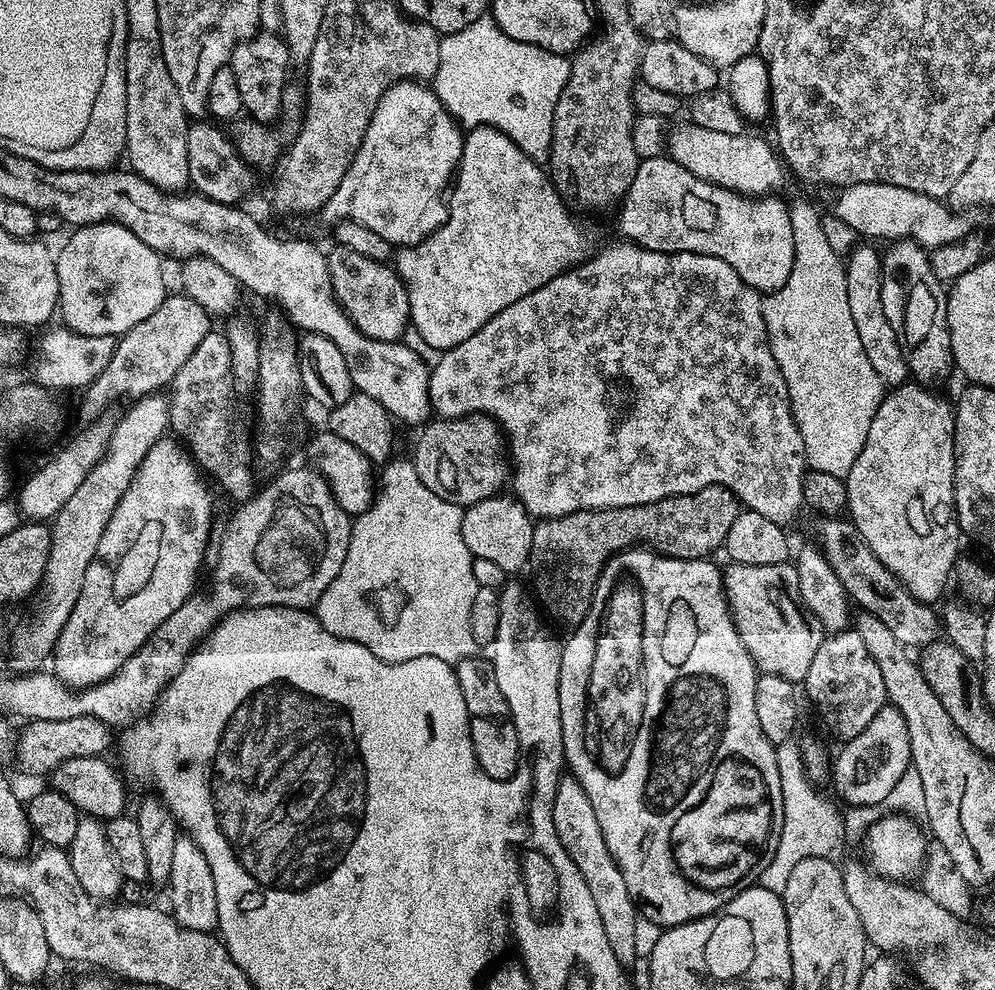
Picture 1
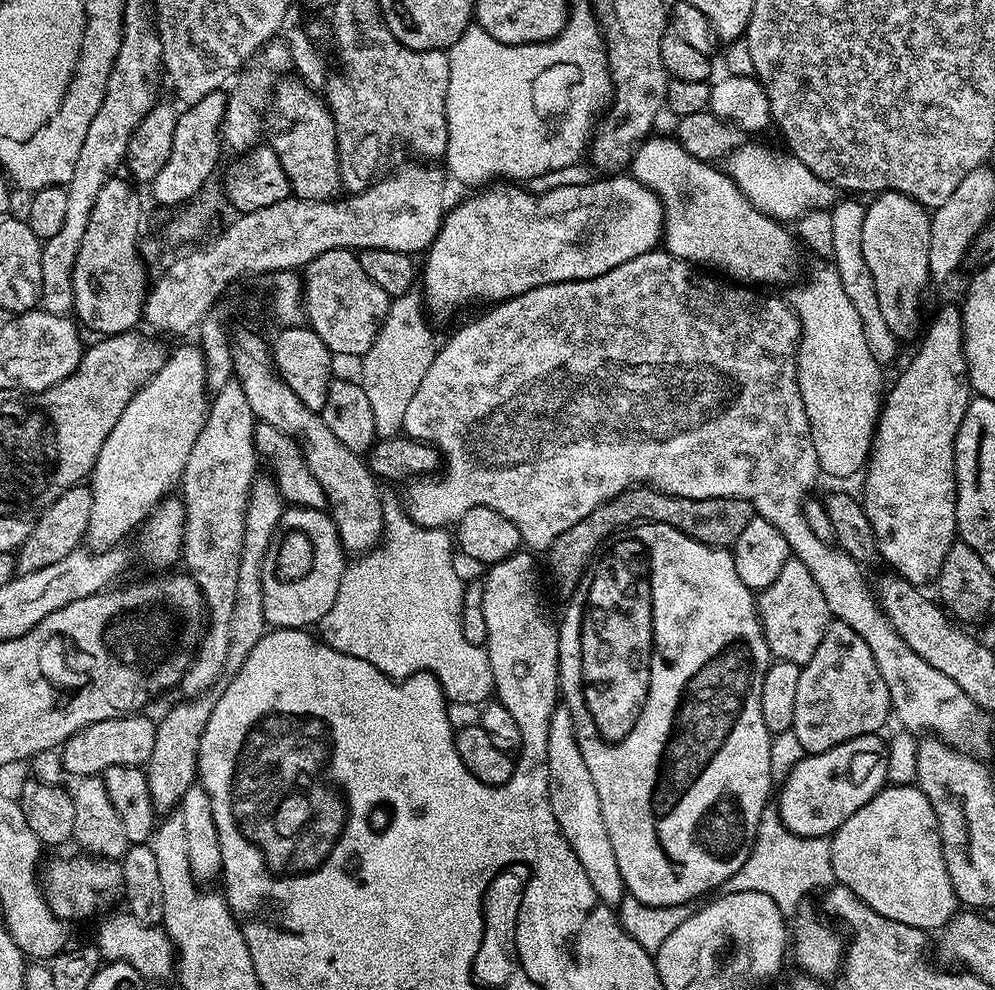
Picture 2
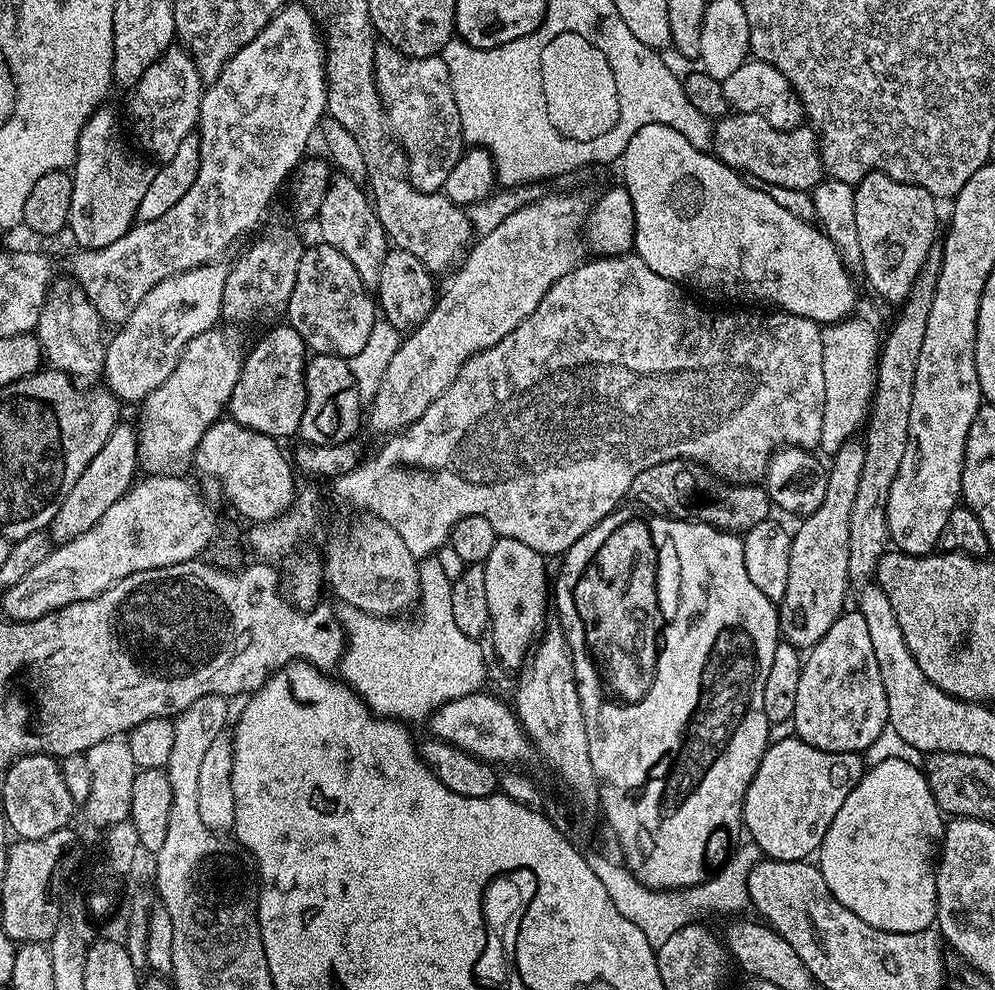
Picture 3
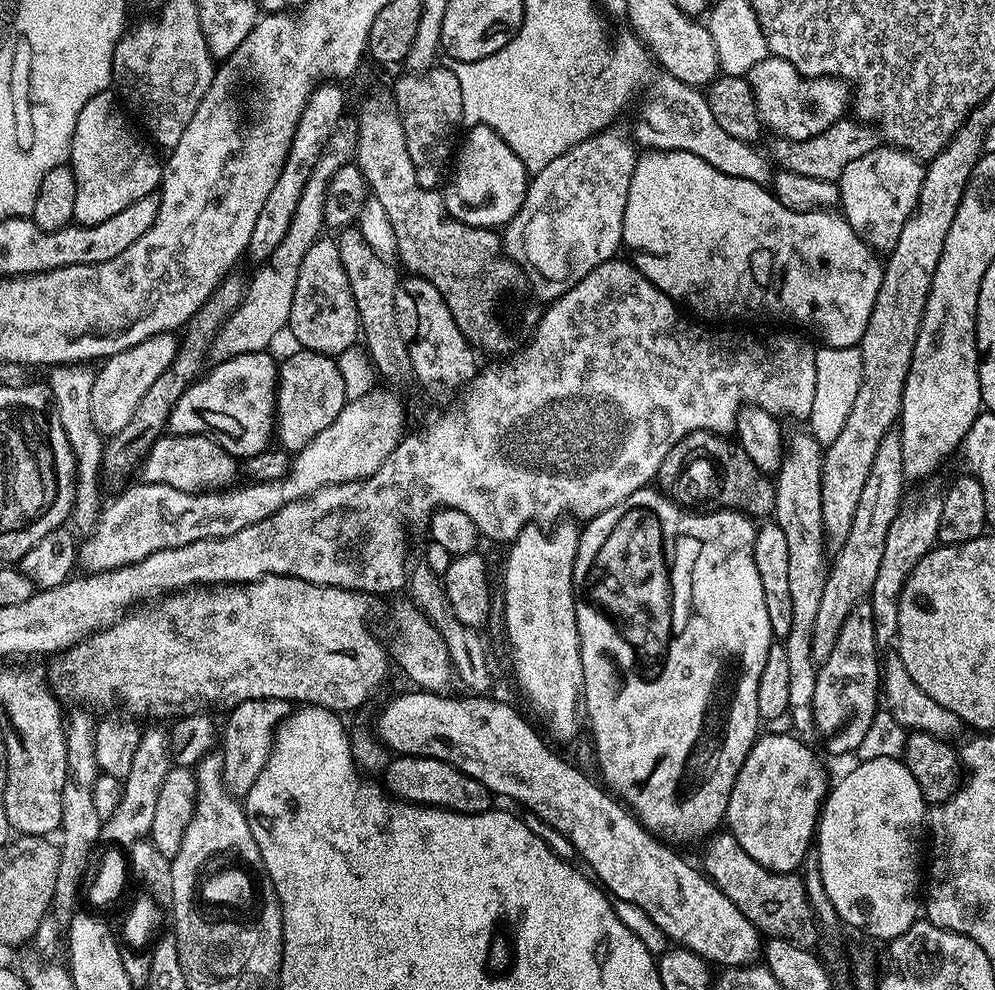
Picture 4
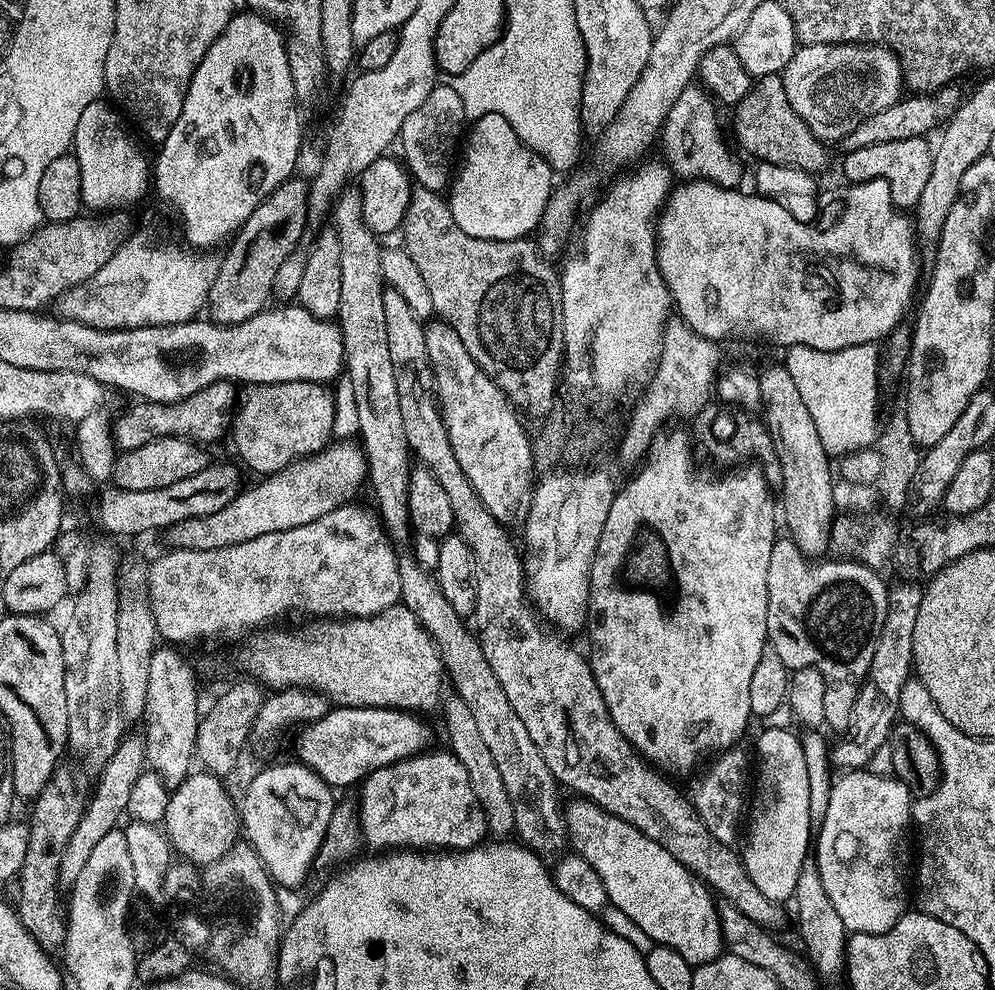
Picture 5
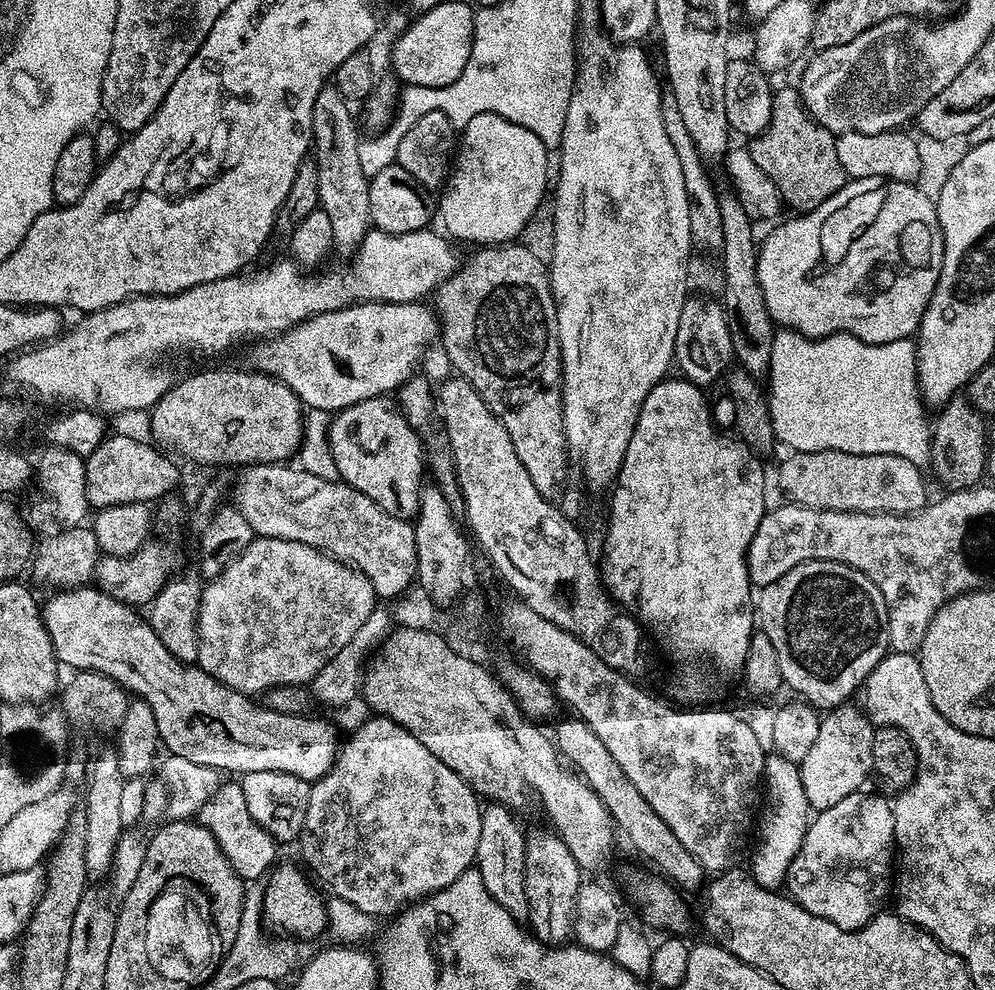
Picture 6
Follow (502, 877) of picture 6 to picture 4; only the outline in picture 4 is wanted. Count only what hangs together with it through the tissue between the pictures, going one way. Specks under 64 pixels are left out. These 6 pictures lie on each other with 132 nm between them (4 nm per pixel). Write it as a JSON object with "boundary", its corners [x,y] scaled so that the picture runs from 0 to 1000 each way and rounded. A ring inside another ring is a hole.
{"boundary":[[[413,605],[398,606],[394,610],[394,651],[392,646],[392,663],[398,671],[415,687],[417,694],[424,699],[440,699],[449,700],[450,695],[456,691],[456,680],[454,677],[454,666],[448,657],[448,648],[444,644],[444,640],[440,640],[440,636],[428,624],[428,620],[424,620],[424,616],[414,609]]]}

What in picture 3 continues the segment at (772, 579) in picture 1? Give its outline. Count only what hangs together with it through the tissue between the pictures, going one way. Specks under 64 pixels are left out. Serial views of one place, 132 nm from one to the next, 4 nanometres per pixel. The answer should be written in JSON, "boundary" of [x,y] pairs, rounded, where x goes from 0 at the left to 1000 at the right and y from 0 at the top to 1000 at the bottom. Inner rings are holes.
{"boundary":[[[857,442],[851,444],[842,456],[835,462],[836,471],[831,474],[832,486],[830,487],[830,499],[827,500],[826,511],[816,518],[809,521],[803,526],[804,534],[795,538],[796,551],[794,552],[794,576],[790,588],[786,591],[786,601],[782,607],[782,617],[784,619],[784,640],[791,649],[800,652],[805,657],[815,657],[823,646],[828,643],[838,632],[838,628],[843,626],[849,617],[848,601],[852,598],[854,587],[852,584],[852,573],[854,572],[854,515],[858,515],[858,503],[862,500],[862,483],[866,483],[866,471],[870,468],[870,459],[868,458],[868,449],[863,443]]]}

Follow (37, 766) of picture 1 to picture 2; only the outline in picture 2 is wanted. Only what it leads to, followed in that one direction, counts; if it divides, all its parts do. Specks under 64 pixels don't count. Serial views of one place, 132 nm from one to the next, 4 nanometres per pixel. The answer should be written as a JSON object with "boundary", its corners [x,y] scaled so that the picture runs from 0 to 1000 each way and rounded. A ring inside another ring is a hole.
{"boundary":[[[130,721],[111,725],[107,729],[94,729],[82,737],[78,737],[59,757],[61,772],[69,785],[101,784],[111,774],[131,774],[139,776],[149,771],[151,762],[154,761],[158,728],[145,723],[146,721]]]}

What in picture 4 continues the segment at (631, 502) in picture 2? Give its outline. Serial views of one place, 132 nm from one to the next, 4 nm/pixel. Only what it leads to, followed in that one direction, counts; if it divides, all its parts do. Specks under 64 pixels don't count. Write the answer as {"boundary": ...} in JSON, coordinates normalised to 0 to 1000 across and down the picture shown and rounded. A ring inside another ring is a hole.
{"boundary":[[[698,436],[685,442],[685,446],[669,459],[658,488],[684,510],[699,515],[743,515],[757,523],[775,522],[780,515],[777,482],[765,477],[745,452],[732,444],[735,443],[715,436]],[[699,477],[704,477],[704,481],[699,481]],[[724,477],[728,477],[728,481]]]}

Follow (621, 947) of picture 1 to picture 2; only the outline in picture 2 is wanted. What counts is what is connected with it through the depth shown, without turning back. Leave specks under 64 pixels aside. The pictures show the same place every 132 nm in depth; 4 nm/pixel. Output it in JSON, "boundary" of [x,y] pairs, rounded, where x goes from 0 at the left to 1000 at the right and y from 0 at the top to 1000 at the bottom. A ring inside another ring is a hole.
{"boundary":[[[566,713],[560,714],[553,725],[549,766],[553,774],[553,818],[557,818],[557,826],[569,851],[573,851],[577,863],[581,863],[581,871],[585,871],[585,879],[589,879],[589,887],[593,887],[597,903],[601,903],[601,907],[612,915],[622,914],[629,904],[625,879],[621,879],[621,867],[617,867],[617,855],[613,855],[609,830],[605,830],[605,814],[601,810],[601,798],[597,798],[597,786],[593,786],[585,758],[581,758],[577,729]]]}

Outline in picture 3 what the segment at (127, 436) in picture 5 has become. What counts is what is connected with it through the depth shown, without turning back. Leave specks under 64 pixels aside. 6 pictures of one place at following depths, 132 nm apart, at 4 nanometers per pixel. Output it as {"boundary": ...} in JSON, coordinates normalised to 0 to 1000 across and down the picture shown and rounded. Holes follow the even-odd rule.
{"boundary":[[[282,325],[278,331],[271,332],[254,352],[252,348],[248,353],[235,398],[231,398],[227,409],[228,419],[245,432],[259,434],[268,440],[296,441],[302,435],[308,410],[307,371],[306,342],[292,327]]]}

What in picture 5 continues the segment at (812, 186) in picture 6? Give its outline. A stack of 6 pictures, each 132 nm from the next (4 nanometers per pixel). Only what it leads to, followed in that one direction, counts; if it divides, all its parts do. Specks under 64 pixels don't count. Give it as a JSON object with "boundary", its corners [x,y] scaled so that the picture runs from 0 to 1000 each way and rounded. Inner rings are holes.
{"boundary":[[[785,76],[765,77],[756,89],[738,106],[736,133],[748,154],[757,158],[757,163],[782,168],[794,168],[807,174],[824,176],[832,166],[829,142],[815,133],[806,119],[798,115],[794,101],[790,99],[788,80]]]}

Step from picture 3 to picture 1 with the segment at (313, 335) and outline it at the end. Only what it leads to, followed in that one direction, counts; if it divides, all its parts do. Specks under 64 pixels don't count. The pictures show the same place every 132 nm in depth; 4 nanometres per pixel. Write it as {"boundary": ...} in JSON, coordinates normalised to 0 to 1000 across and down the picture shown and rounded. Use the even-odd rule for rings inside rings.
{"boundary":[[[338,248],[335,252],[329,256],[332,289],[346,316],[364,337],[384,345],[401,344],[412,328],[412,305],[397,270],[351,251]]]}

